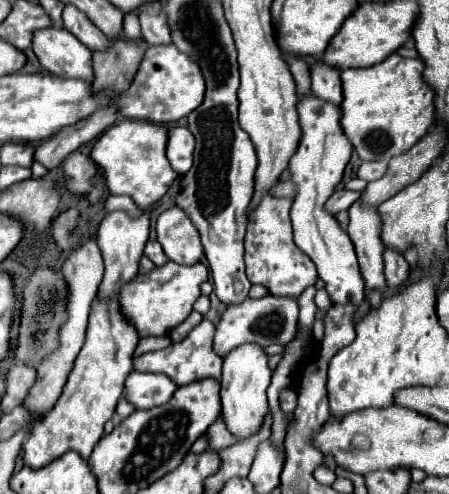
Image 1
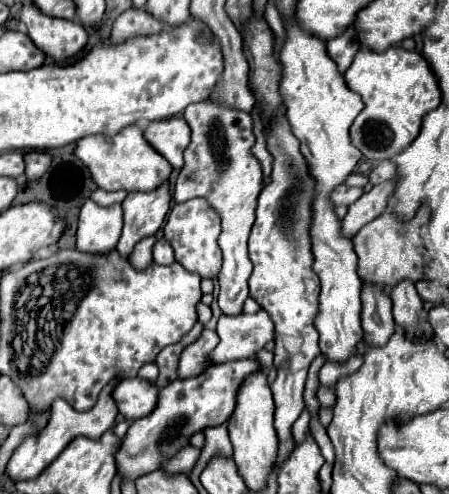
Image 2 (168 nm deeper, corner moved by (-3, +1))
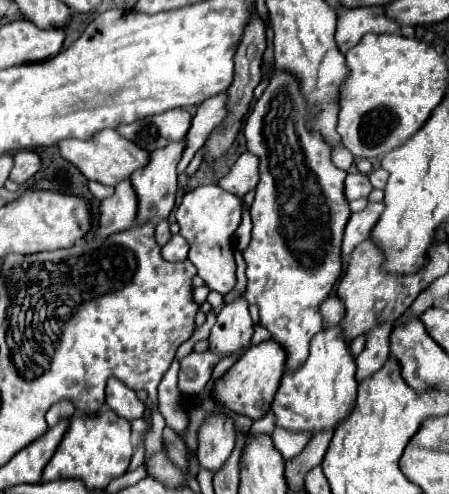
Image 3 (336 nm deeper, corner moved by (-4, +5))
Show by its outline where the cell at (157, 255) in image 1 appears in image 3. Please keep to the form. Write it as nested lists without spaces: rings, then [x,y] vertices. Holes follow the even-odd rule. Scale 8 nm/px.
[[[176,234],[168,240],[168,244],[162,248],[162,256],[168,260],[168,262],[178,262],[178,260],[186,260],[188,256],[188,242]]]

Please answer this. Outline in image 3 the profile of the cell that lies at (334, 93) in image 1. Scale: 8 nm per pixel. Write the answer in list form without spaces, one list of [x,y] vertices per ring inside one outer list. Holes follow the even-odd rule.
[[[384,6],[344,10],[340,12],[338,24],[336,24],[336,44],[340,52],[348,52],[368,32],[384,34],[384,32],[396,32],[396,30],[398,30],[398,24],[384,16]]]

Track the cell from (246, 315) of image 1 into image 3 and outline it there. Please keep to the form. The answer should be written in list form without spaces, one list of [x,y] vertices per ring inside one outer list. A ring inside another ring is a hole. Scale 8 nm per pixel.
[[[212,350],[190,352],[186,358],[182,358],[180,360],[180,380],[178,380],[180,392],[192,400],[198,394],[202,394],[208,380],[212,378],[212,368],[218,362],[220,362],[220,358],[216,358],[216,354],[212,354]]]

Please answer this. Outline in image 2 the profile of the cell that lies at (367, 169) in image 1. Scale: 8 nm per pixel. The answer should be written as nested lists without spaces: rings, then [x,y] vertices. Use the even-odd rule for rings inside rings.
[[[381,162],[381,164],[377,164],[371,172],[369,172],[369,182],[371,184],[381,184],[381,182],[387,182],[387,180],[391,180],[391,176],[395,174],[395,166],[393,166],[393,162]]]

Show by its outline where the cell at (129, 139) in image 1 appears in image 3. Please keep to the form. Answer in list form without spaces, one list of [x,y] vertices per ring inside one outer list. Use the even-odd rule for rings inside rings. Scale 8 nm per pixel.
[[[102,130],[98,132],[92,140],[78,140],[78,138],[70,138],[70,140],[62,140],[58,144],[60,154],[78,166],[78,170],[94,182],[100,182],[104,186],[116,186],[118,182],[124,182],[130,178],[130,174],[134,170],[140,170],[146,166],[150,152],[140,150],[140,146],[136,146],[134,142],[128,142],[128,138],[124,138],[118,130]]]

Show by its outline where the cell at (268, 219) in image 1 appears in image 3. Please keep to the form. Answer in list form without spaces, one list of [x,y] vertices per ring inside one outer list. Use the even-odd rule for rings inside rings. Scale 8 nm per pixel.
[[[276,70],[268,88],[254,104],[252,114],[246,120],[244,136],[248,140],[248,150],[260,158],[260,182],[256,186],[256,196],[250,208],[252,214],[252,240],[244,250],[248,288],[246,298],[250,304],[260,306],[260,324],[272,334],[286,352],[286,374],[298,370],[308,358],[308,348],[312,336],[320,330],[318,304],[324,300],[342,272],[340,242],[344,234],[344,224],[348,222],[350,210],[344,198],[344,178],[346,172],[338,170],[330,160],[328,144],[306,130],[306,104],[300,94],[294,76]]]

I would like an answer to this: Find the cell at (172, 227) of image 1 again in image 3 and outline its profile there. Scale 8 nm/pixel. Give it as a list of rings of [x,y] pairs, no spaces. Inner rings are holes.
[[[218,184],[198,186],[184,194],[176,220],[180,224],[180,234],[190,244],[188,260],[198,268],[198,276],[206,282],[210,290],[228,294],[236,284],[236,262],[232,250],[232,234],[236,232],[242,218],[242,202],[238,196],[222,190]]]

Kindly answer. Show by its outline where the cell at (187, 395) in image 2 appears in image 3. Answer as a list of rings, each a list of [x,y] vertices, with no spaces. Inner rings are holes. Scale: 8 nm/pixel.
[[[274,340],[262,342],[258,346],[250,346],[248,352],[214,382],[210,400],[214,404],[220,402],[220,406],[224,406],[226,410],[248,416],[252,420],[258,420],[268,412],[268,408],[272,404],[272,398],[274,398],[280,378],[284,374],[284,364],[286,364],[284,350]]]

